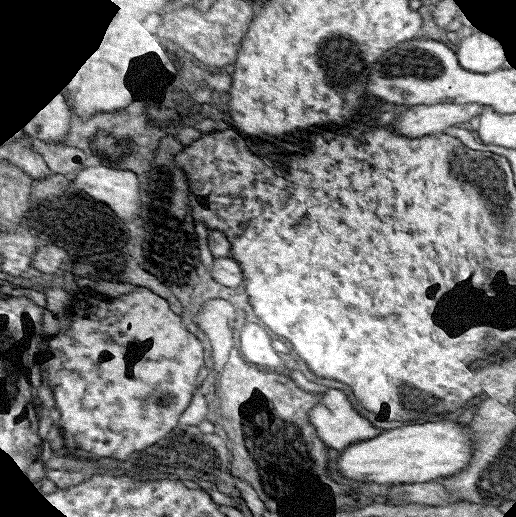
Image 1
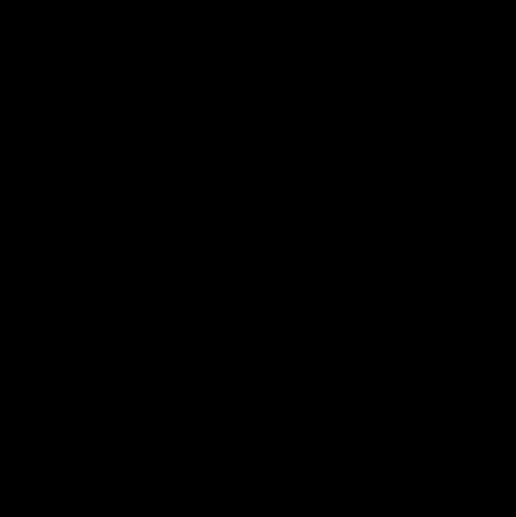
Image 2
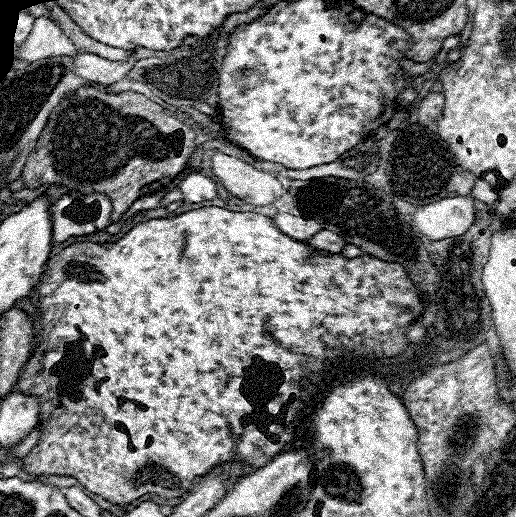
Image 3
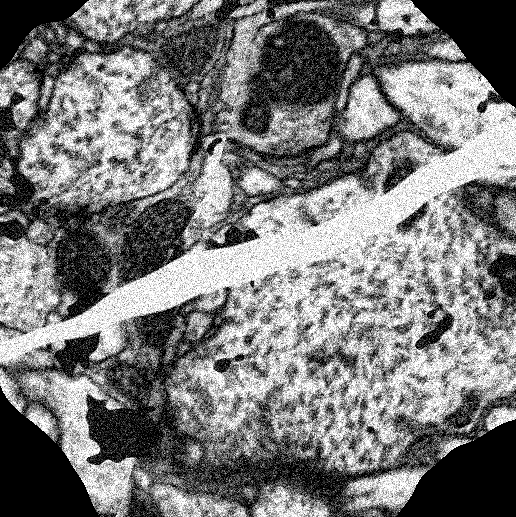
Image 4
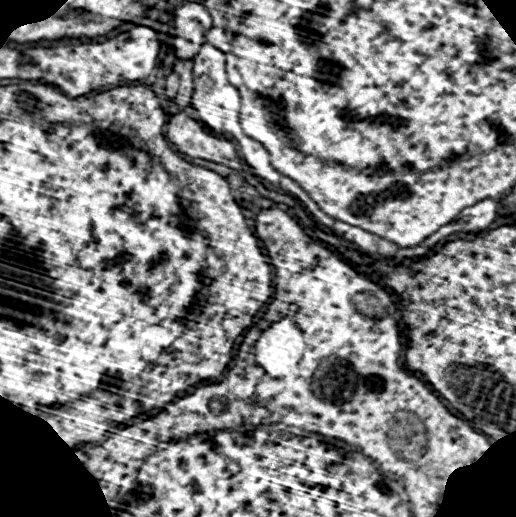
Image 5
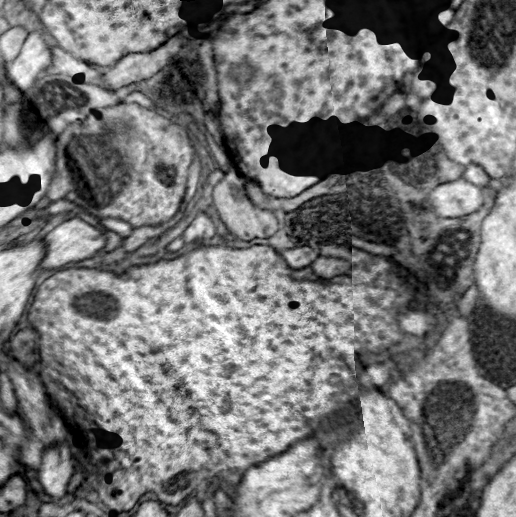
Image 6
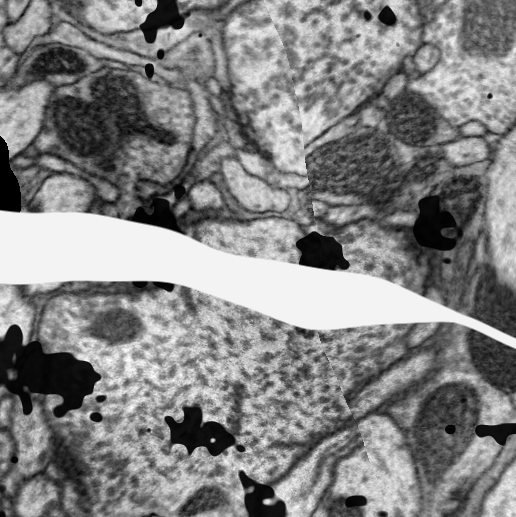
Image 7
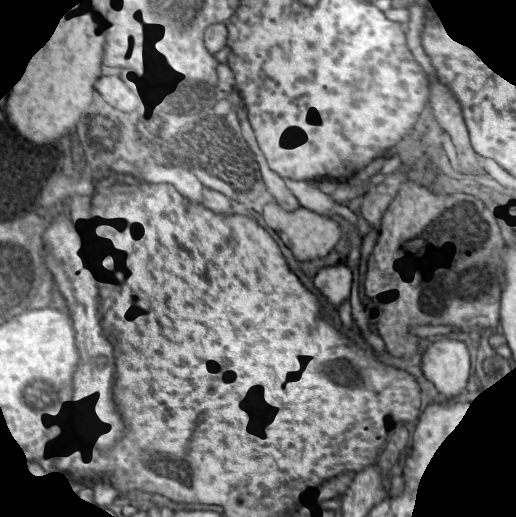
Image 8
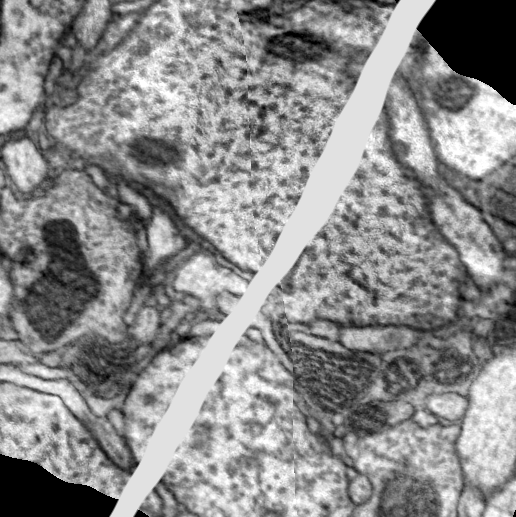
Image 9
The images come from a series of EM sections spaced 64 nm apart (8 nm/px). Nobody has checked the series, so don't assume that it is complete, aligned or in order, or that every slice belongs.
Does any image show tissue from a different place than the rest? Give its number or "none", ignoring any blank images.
5

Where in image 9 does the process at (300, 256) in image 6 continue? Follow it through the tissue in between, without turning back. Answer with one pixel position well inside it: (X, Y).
(325, 328)

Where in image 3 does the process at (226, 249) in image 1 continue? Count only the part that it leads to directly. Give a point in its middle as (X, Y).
(327, 242)

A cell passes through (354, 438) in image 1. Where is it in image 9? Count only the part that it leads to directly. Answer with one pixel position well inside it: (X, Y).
(29, 170)

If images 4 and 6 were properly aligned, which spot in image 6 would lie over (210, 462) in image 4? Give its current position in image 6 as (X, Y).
(392, 334)

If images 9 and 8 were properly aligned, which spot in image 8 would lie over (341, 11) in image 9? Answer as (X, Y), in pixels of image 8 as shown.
(102, 480)

